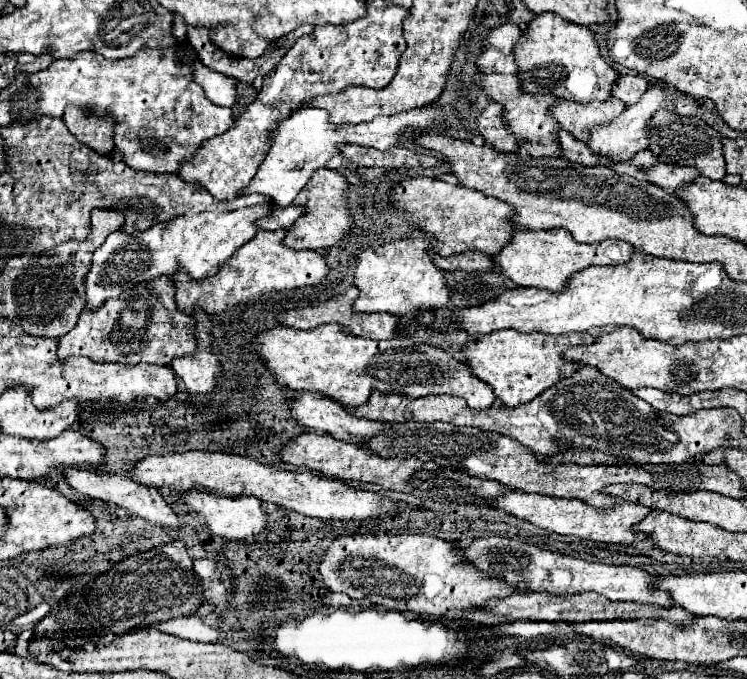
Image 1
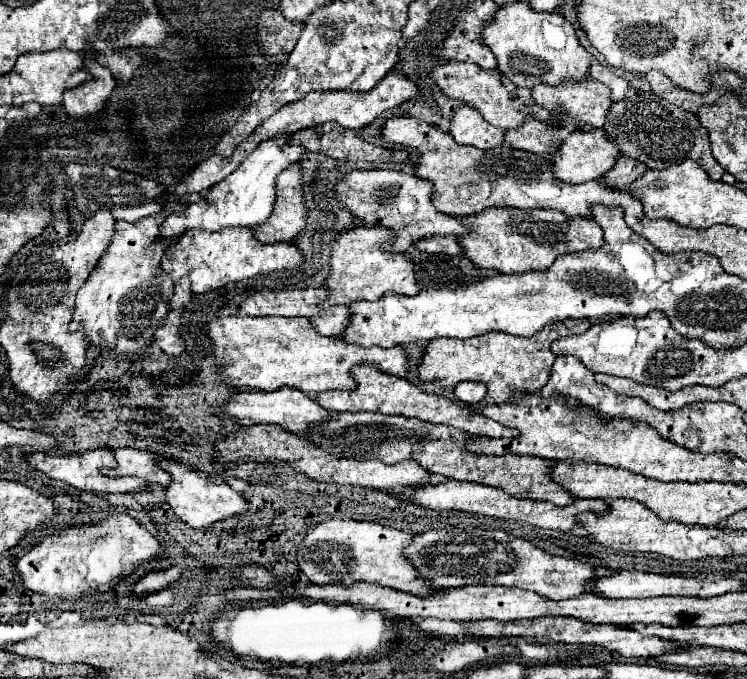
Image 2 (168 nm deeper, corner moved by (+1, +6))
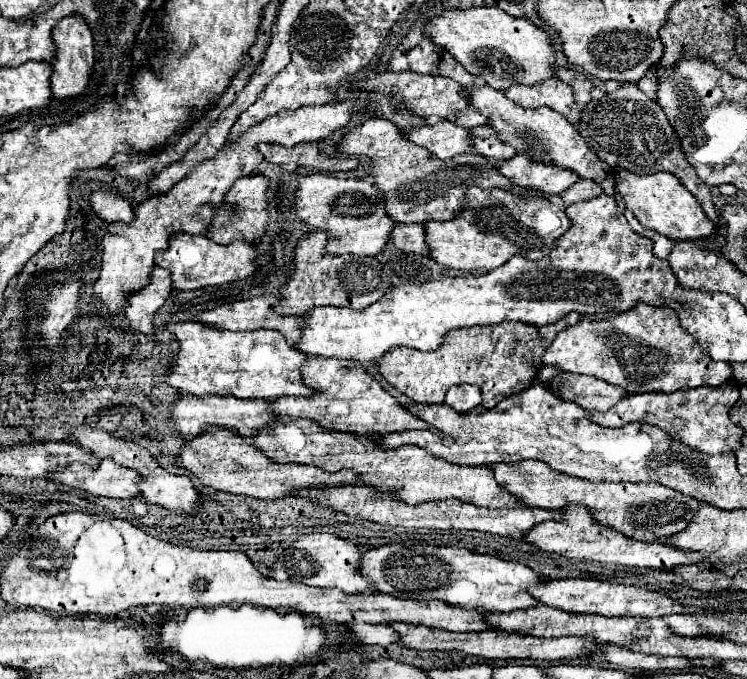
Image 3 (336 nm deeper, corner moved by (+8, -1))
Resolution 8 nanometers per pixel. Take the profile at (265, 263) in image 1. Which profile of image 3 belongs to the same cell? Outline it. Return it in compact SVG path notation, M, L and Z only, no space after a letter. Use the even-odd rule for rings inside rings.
M173 234L169 238L169 248L155 254L155 264L171 272L173 288L177 290L199 290L205 286L219 286L235 280L243 280L255 272L255 248L247 242L231 242L219 246L205 238L203 234Z

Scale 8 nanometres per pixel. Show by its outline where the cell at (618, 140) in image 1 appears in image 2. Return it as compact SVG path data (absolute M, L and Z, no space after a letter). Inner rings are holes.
M598 127L590 133L576 131L576 135L566 135L562 147L550 157L550 161L554 163L554 177L566 183L586 183L608 173L620 157L622 155L620 151L616 151L616 143L612 143L608 135L604 135L604 127Z

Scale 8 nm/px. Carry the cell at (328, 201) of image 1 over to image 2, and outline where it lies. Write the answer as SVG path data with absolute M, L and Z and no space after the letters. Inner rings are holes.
M300 165L288 167L278 177L278 199L274 213L260 227L252 227L262 243L292 241L304 231L308 221L308 207L302 191L302 169Z

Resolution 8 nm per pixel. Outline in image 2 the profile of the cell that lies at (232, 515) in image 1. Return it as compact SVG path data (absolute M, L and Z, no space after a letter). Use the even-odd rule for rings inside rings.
M164 461L160 463L170 475L172 475L172 483L166 489L166 497L170 507L174 509L174 513L188 523L194 529L206 529L208 525L216 523L216 521L224 521L230 517L240 517L240 515L248 515L250 513L250 503L246 501L244 495L240 495L238 491L234 491L228 483L224 481L210 481L206 477L200 477L196 471L186 469L186 465L182 463L174 463L174 461Z

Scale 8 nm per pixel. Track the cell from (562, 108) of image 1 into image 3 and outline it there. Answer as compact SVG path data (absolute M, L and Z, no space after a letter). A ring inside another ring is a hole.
M549 78L533 86L509 86L505 96L523 108L553 108L555 112L561 112L571 124L579 124L581 108L573 100L573 90L557 78Z

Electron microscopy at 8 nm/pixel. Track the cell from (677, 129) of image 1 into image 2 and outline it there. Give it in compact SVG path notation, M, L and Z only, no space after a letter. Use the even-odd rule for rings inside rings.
M630 91L628 99L612 103L604 129L606 135L620 147L624 155L646 163L650 169L664 169L682 163L684 159L692 159L702 169L706 169L712 179L720 179L724 173L720 163L710 153L708 129L700 125L698 117L672 103L666 103L656 93Z

